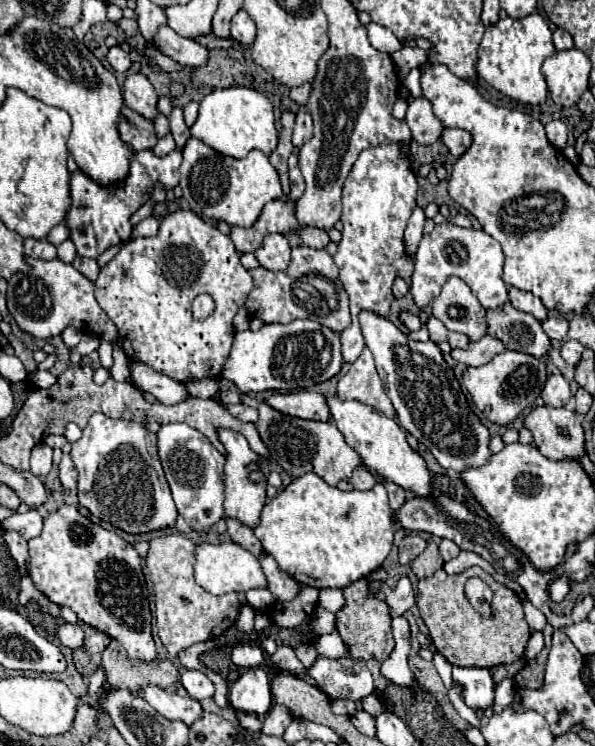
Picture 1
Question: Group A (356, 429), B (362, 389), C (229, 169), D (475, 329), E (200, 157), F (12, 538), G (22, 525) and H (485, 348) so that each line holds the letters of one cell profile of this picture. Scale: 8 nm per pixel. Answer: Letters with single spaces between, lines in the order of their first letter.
A
B
C E
D
F
G
H

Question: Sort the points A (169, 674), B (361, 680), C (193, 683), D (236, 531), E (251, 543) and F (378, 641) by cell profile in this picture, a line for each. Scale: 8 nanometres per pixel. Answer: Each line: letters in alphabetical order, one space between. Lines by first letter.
A
B
C
D E
F

